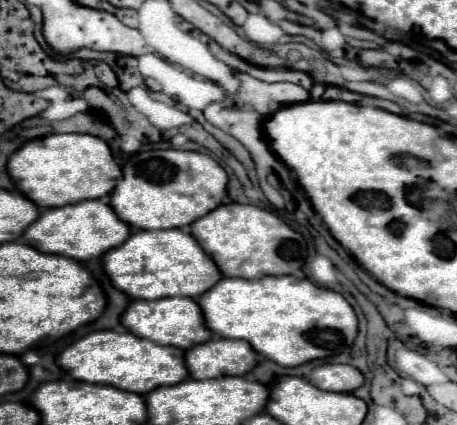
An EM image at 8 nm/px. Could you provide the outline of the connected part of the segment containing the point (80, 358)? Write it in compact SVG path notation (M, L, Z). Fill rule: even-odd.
M93 331L61 351L61 355L57 357L57 365L77 381L113 385L117 389L139 395L145 395L161 385L177 385L189 377L181 349L155 345L127 331Z

